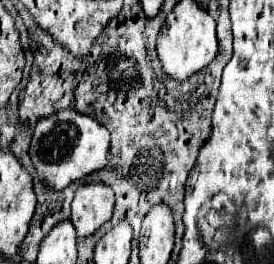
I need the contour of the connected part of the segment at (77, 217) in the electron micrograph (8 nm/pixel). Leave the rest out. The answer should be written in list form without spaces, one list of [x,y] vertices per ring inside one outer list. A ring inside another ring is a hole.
[[[87,183],[75,191],[71,205],[71,221],[77,229],[77,237],[89,237],[101,229],[113,213],[115,195],[105,183]]]

